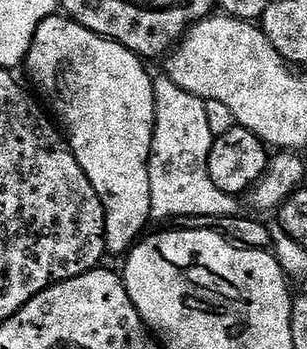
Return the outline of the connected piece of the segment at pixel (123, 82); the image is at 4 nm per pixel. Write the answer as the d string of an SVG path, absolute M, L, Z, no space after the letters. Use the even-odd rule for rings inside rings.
M69 16L44 19L40 28L36 28L36 36L24 63L24 70L38 85L37 93L44 102L46 97L45 105L60 123L70 143L70 151L76 156L80 168L84 168L84 176L92 180L92 188L96 188L104 204L106 249L111 255L125 255L143 237L146 222L151 221L150 149L154 139L154 78L146 71L146 66L147 63L128 48L93 34Z

